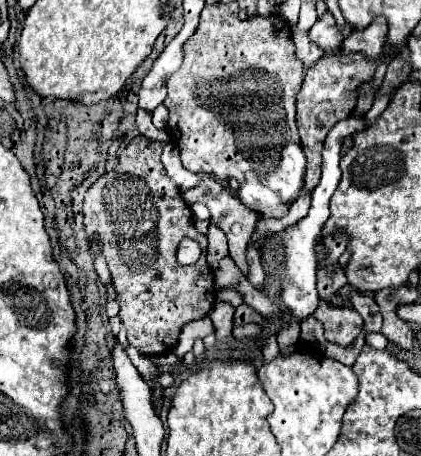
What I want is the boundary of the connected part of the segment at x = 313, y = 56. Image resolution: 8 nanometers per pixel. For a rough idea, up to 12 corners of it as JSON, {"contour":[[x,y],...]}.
{"contour":[[295,32],[297,58],[305,68],[325,54],[309,40],[309,32]]}

